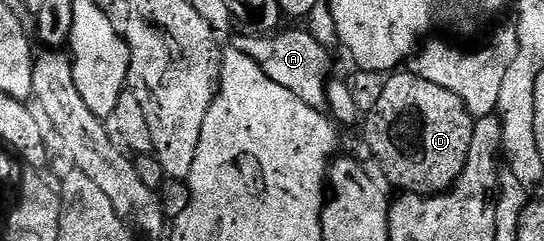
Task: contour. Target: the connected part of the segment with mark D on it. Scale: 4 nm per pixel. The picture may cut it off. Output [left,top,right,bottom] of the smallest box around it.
[362,72,476,196]

